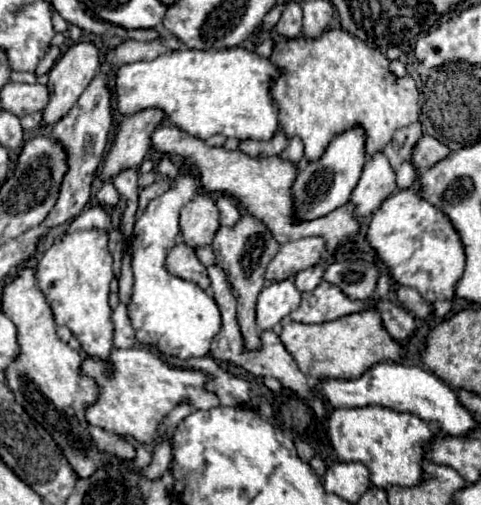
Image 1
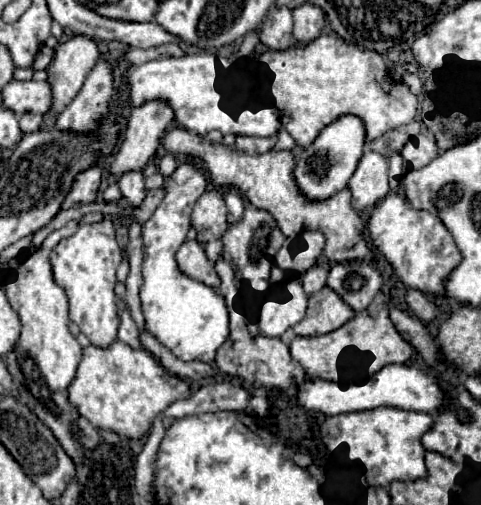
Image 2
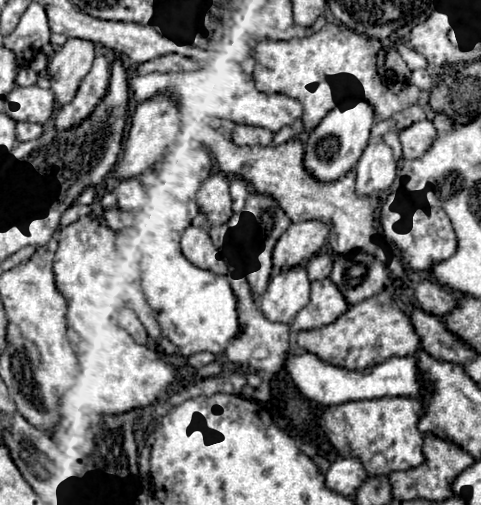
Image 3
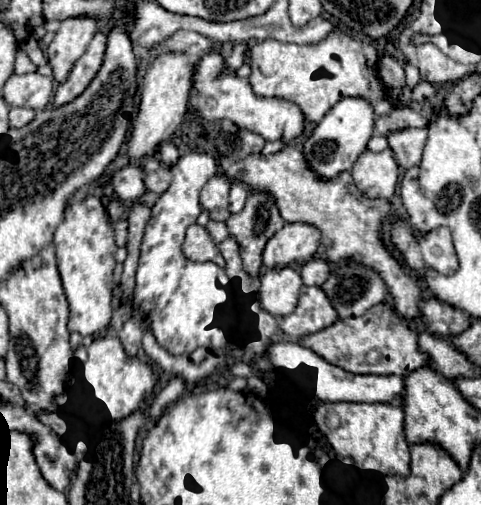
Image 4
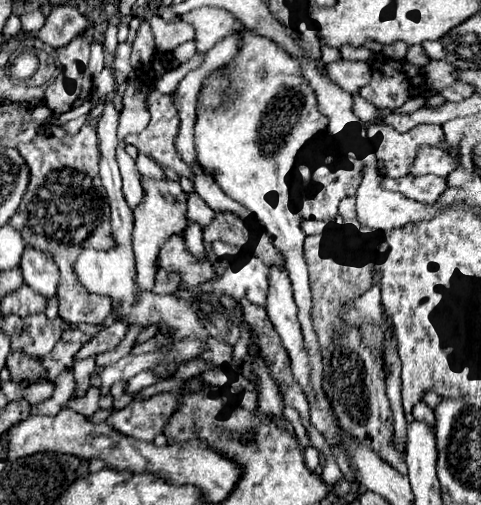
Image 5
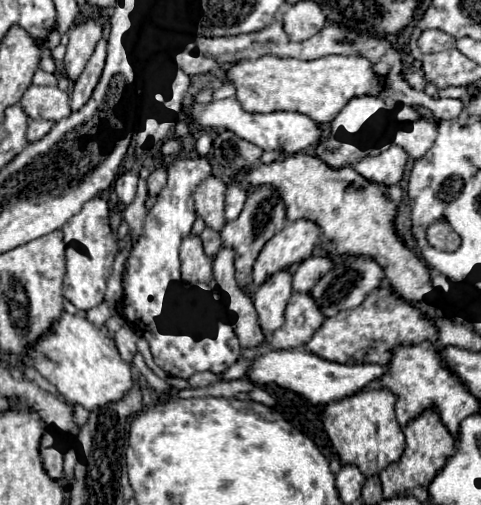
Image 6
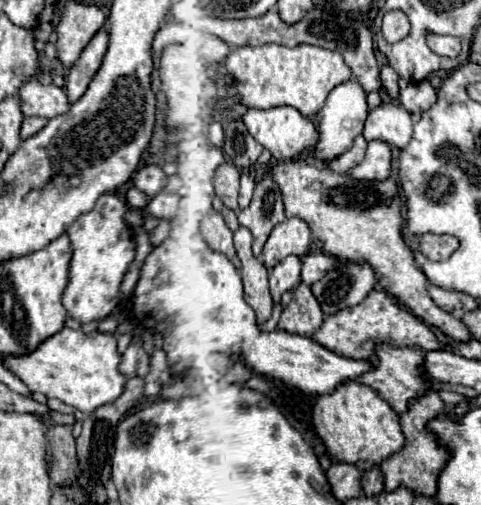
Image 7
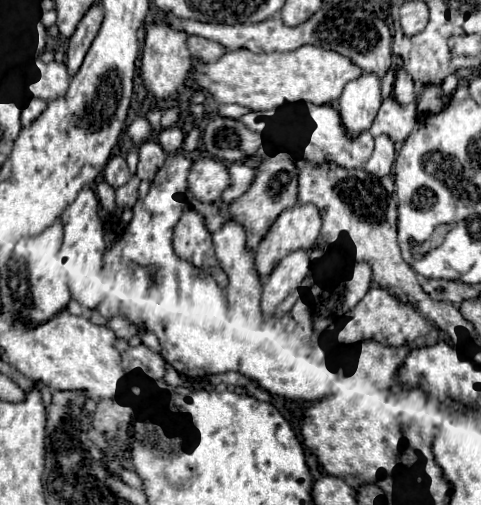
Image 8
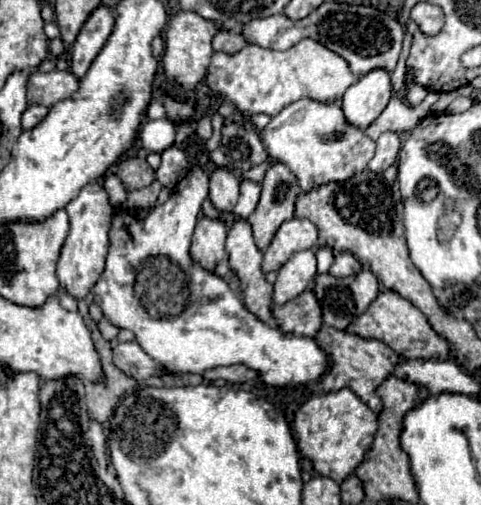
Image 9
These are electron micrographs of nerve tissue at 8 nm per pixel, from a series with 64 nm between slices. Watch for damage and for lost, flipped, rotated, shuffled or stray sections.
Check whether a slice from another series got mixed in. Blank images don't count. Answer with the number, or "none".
5

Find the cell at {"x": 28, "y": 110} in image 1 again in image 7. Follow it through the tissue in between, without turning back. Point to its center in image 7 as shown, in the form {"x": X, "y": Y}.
{"x": 36, "y": 100}

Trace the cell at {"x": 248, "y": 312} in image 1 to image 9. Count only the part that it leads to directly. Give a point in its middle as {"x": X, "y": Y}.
{"x": 279, "y": 190}

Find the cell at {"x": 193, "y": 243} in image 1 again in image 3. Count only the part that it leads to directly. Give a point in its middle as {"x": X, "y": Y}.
{"x": 213, "y": 197}

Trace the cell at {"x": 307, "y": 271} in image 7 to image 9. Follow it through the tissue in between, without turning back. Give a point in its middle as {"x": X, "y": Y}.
{"x": 345, "y": 264}

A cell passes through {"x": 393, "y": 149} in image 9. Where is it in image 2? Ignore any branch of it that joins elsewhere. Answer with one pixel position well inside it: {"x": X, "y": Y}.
{"x": 370, "y": 184}

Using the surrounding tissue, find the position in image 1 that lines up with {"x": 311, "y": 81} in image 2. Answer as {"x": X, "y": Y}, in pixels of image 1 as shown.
{"x": 318, "y": 73}

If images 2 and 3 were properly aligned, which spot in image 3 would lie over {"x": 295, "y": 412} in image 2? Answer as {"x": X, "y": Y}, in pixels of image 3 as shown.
{"x": 298, "y": 402}

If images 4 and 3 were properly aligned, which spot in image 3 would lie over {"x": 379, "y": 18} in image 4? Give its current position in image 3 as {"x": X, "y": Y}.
{"x": 384, "y": 11}

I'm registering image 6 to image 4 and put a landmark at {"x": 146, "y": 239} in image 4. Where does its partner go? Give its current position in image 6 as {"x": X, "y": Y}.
{"x": 143, "y": 251}

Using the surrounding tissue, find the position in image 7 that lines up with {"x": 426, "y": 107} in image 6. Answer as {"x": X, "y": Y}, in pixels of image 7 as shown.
{"x": 397, "y": 99}

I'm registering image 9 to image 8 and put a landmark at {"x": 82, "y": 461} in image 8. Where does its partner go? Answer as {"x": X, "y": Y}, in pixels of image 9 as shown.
{"x": 72, "y": 458}

